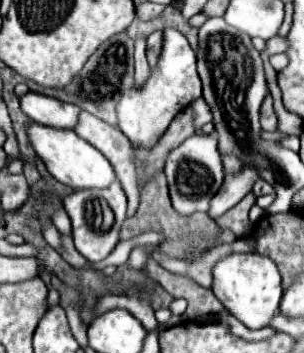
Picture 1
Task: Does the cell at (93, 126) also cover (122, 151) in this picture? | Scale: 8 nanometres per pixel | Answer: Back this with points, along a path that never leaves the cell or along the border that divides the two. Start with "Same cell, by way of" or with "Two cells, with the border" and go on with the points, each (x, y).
Same cell, by way of (109, 143)

